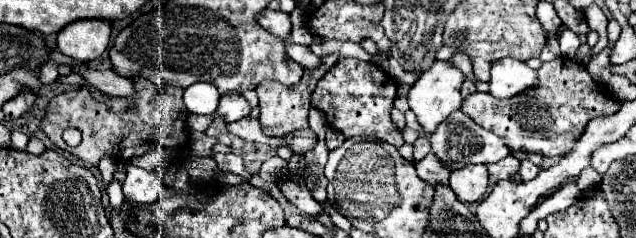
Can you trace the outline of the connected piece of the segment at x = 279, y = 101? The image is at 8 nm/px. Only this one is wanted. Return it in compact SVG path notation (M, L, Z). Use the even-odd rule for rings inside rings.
M323 55L321 57L321 65L317 69L305 69L301 83L297 85L281 85L281 83L273 83L273 81L261 81L261 85L257 85L257 95L259 95L259 121L261 121L261 129L267 137L281 137L287 135L295 129L305 129L307 127L307 115L309 115L309 99L311 93L317 85L317 81L337 63L337 55Z

